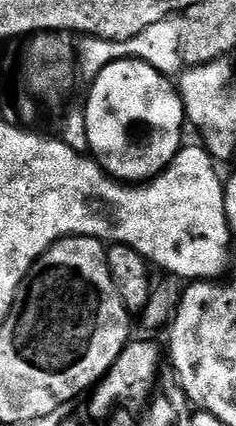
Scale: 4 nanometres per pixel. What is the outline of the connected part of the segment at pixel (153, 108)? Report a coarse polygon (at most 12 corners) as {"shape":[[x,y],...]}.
{"shape":[[139,59],[93,76],[90,151],[119,181],[184,146],[177,86]]}

